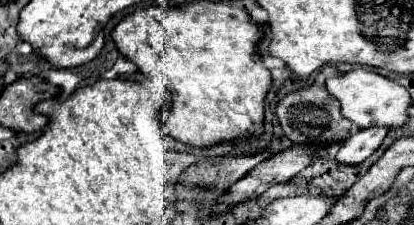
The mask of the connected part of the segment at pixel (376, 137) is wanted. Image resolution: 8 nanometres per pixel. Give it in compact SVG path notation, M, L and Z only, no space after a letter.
M384 126L362 128L360 132L348 136L342 142L342 146L336 154L336 160L344 162L344 164L350 164L350 166L362 164L382 144L386 134L388 134L388 128L384 128Z

